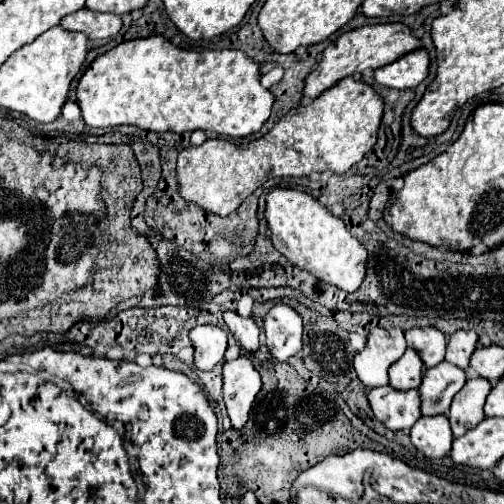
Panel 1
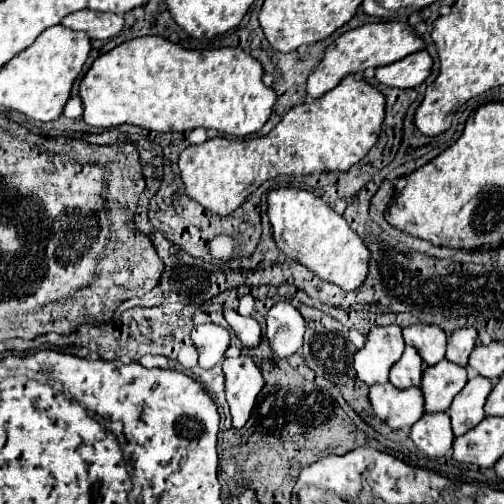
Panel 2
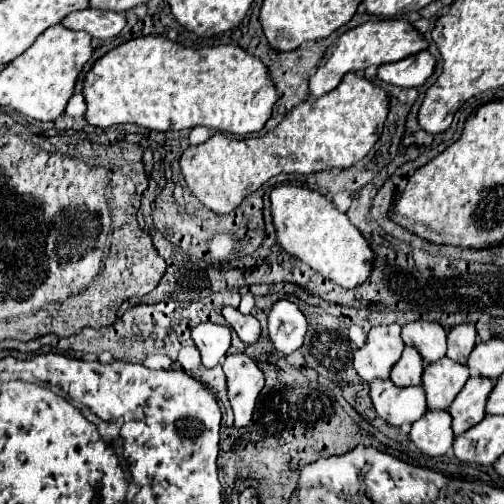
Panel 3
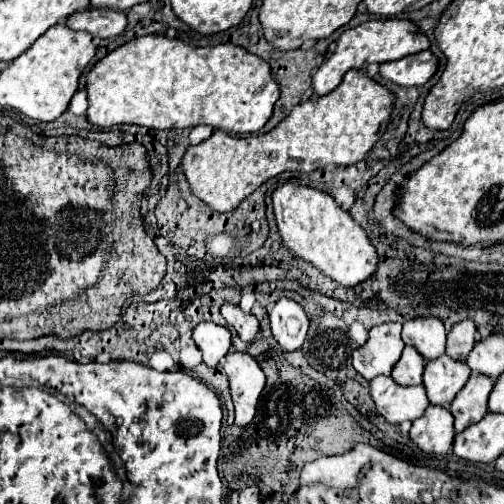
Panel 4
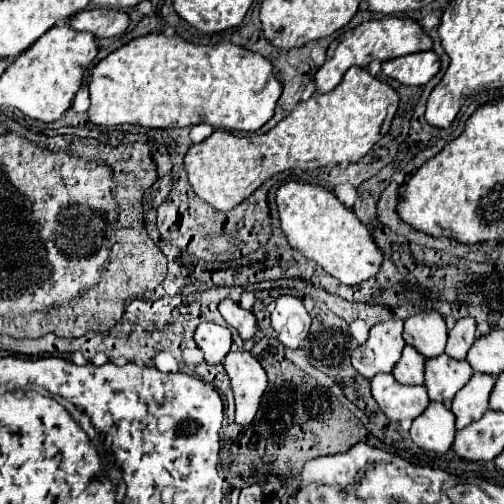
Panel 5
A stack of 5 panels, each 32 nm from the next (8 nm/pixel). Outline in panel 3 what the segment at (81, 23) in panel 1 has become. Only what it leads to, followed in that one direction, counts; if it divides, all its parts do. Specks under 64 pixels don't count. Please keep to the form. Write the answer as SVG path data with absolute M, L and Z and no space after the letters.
M86 8L86 10L72 12L70 16L64 18L62 24L70 30L84 30L92 38L108 40L108 38L114 38L122 32L122 28L126 26L126 16L118 14L118 12L104 12L104 10Z

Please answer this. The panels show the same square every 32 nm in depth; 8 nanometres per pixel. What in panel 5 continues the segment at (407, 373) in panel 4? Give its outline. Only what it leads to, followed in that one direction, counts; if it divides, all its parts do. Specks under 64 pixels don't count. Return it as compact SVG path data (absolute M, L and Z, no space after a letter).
M406 346L392 374L400 384L422 384L424 382L424 356L420 356L416 348Z

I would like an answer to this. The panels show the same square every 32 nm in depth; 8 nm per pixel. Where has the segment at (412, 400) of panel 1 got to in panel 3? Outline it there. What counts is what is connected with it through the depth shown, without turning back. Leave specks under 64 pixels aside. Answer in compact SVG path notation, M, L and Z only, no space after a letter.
M374 380L370 384L370 398L378 416L382 416L392 426L402 426L404 422L416 422L416 418L426 412L426 396L422 386L400 388L392 380Z

